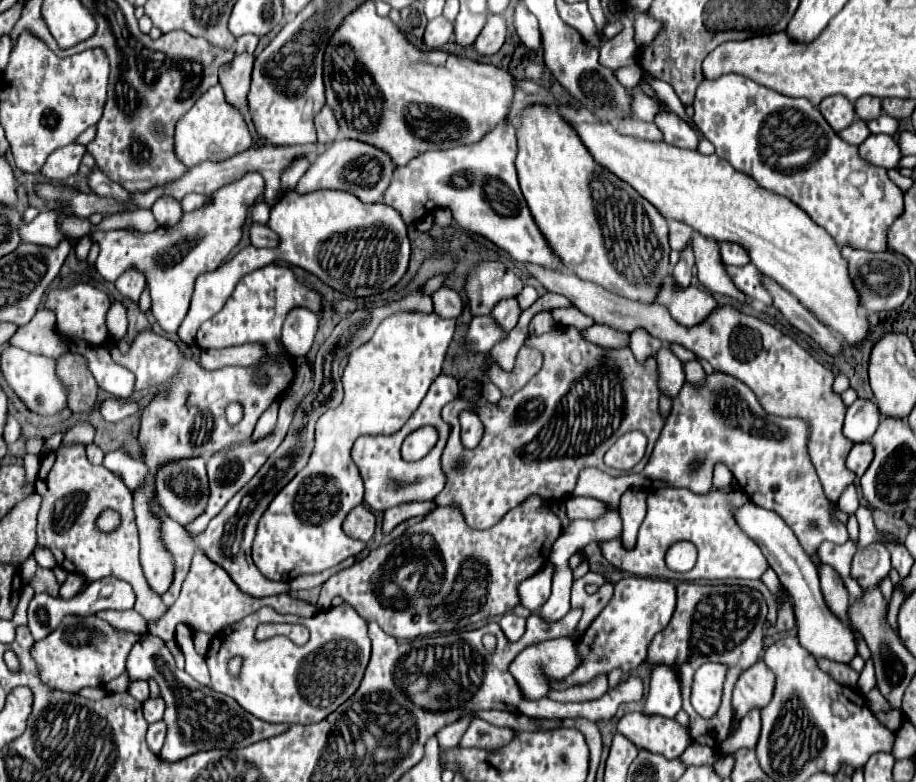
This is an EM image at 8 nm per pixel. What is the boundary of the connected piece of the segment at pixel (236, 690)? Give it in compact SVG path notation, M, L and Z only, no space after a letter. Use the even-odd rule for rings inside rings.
M348 603L322 611L312 619L282 615L270 607L264 607L224 629L218 637L212 639L212 649L206 653L206 665L212 677L210 687L214 691L230 695L242 709L262 721L288 725L318 723L336 711L360 687L368 659L370 639L366 633L366 621L356 615L356 609ZM260 623L300 623L308 627L310 641L302 647L286 643L282 637L256 641L254 631ZM234 655L242 657L238 677L228 673L228 661Z

